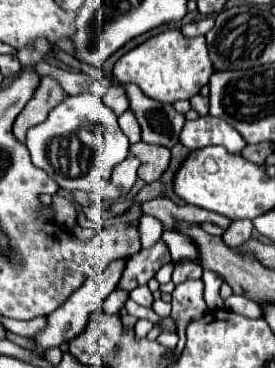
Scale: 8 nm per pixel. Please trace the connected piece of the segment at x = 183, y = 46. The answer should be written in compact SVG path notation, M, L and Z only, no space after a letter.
M168 29L148 39L146 43L138 45L136 49L120 57L118 63L114 65L114 77L120 83L136 83L146 97L162 103L174 103L198 95L200 89L208 83L212 73L214 65L208 57L206 39L204 37L188 39L178 29Z

